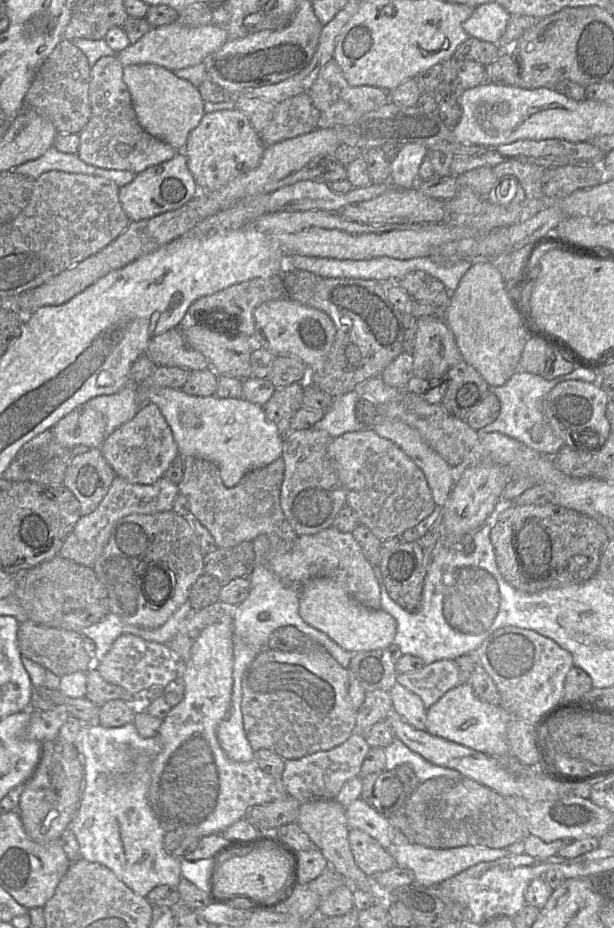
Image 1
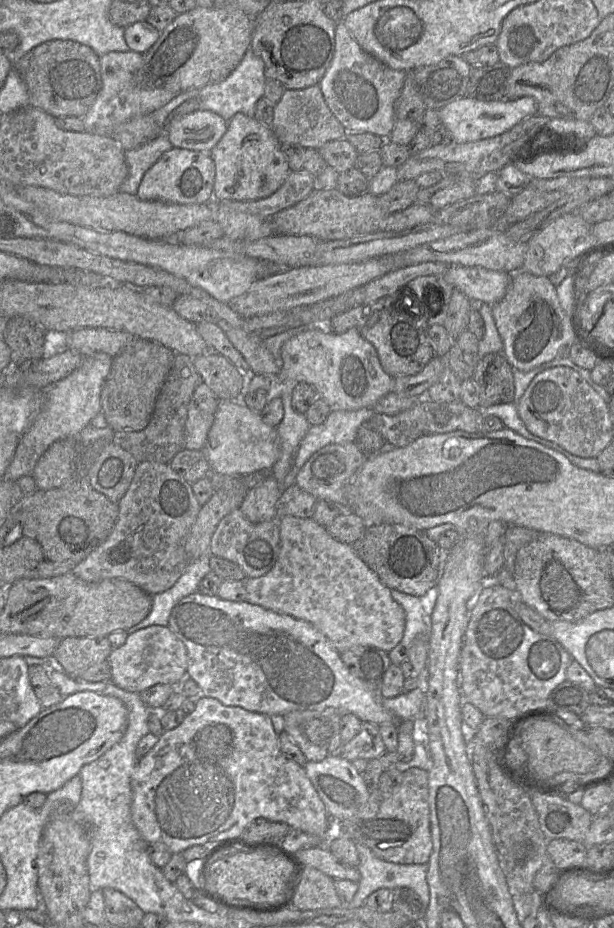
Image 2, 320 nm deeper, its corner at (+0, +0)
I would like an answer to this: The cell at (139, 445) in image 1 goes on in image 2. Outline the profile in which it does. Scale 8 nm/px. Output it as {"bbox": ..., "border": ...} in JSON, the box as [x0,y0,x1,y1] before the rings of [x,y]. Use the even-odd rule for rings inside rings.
{"bbox":[185,382,219,450],"border":[[[203,382],[196,387],[188,405],[185,450],[202,450],[214,422],[219,399]]]}

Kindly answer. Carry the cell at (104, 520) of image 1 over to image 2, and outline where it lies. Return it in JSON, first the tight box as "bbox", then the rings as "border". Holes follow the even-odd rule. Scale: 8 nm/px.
{"bbox":[71,462,201,595],"border":[[[139,462],[128,490],[117,504],[118,518],[111,534],[71,573],[87,582],[125,579],[149,595],[168,590],[188,566],[185,539],[201,508],[191,484],[169,464]]]}

